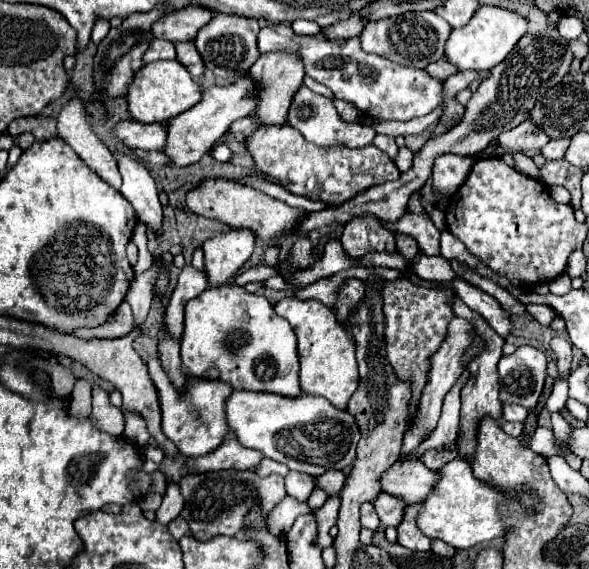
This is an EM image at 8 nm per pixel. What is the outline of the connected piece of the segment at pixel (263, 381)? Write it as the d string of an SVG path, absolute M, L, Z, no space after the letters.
M227 284L221 288L207 288L201 296L193 298L185 306L185 330L181 338L181 362L183 368L199 378L223 380L235 390L273 392L281 396L299 396L299 364L297 364L297 340L287 320L281 320L273 312L269 300L261 294L251 294L243 286Z

